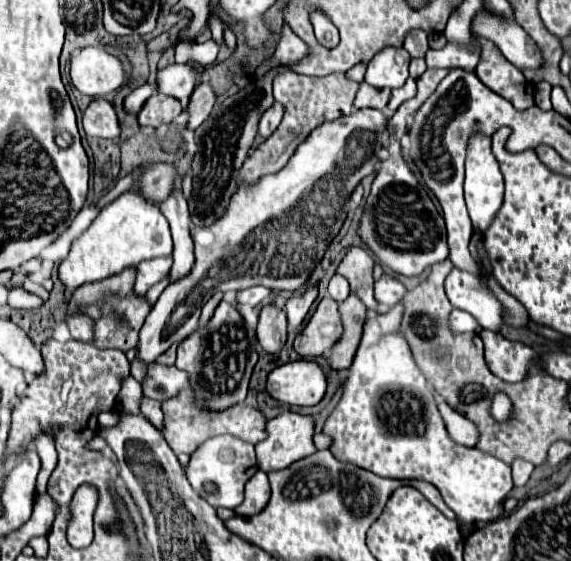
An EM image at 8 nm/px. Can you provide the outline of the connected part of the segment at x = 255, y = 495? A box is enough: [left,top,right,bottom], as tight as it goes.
[235,469,271,517]

